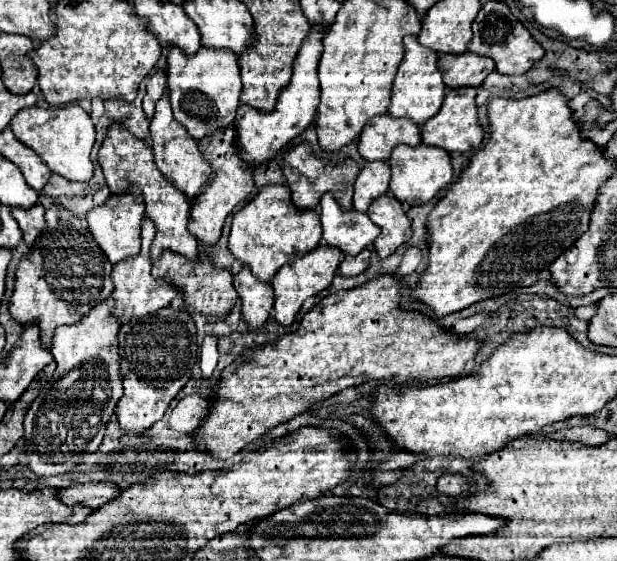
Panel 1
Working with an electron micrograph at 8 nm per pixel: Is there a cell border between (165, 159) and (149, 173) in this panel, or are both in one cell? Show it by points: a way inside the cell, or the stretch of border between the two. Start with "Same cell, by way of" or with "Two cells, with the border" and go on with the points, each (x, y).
Two cells, with the border (149, 142), (154, 154), (155, 164), (161, 171), (161, 174), (164, 174), (166, 181), (172, 182), (177, 190), (186, 194), (186, 197), (191, 202)

